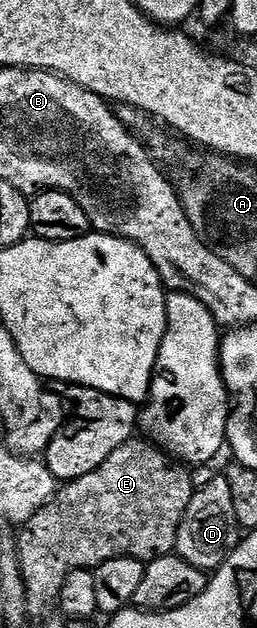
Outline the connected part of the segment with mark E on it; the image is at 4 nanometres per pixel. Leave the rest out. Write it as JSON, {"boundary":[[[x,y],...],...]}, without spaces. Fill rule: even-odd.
{"boundary":[[[144,439],[128,440],[115,450],[91,474],[62,483],[54,491],[53,499],[47,501],[16,533],[17,557],[21,577],[25,579],[28,599],[49,600],[58,595],[67,578],[75,570],[98,568],[111,558],[130,556],[146,562],[168,556],[177,547],[179,522],[191,502],[195,489],[188,471],[168,452],[161,451],[156,444]]]}

